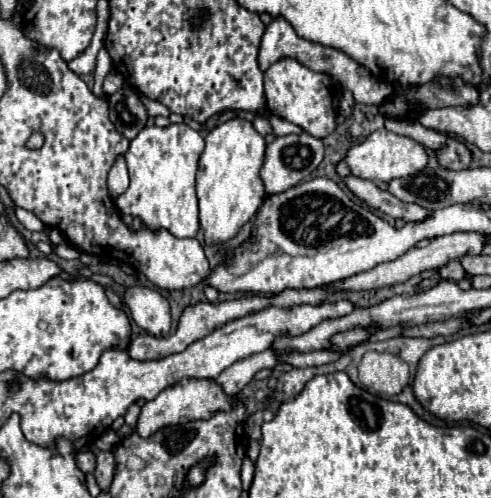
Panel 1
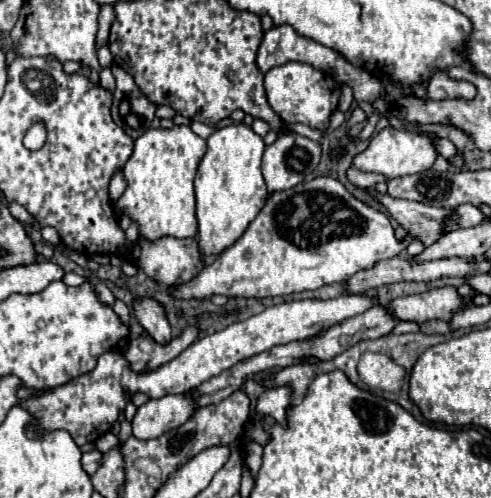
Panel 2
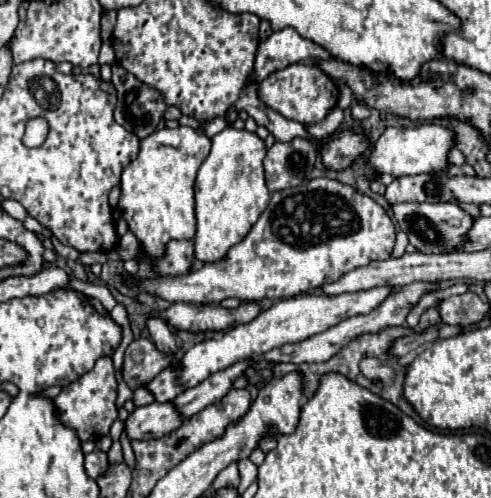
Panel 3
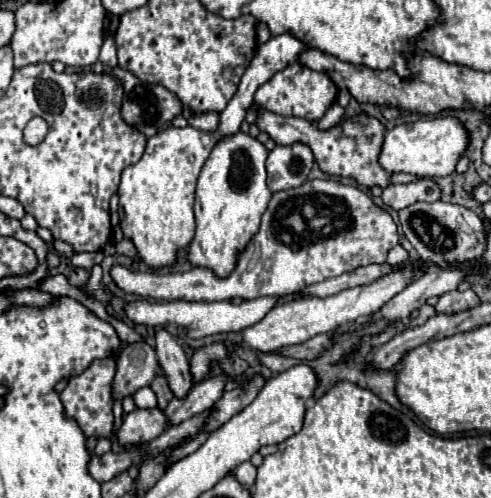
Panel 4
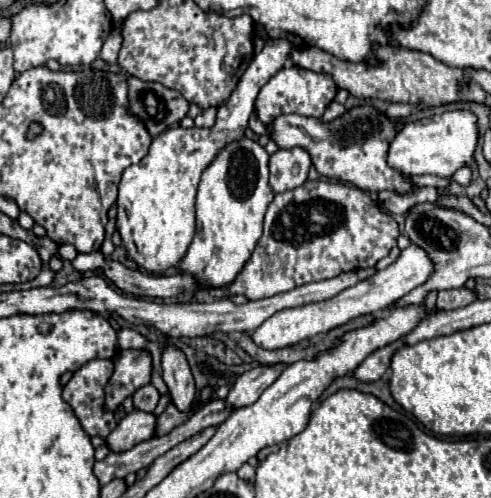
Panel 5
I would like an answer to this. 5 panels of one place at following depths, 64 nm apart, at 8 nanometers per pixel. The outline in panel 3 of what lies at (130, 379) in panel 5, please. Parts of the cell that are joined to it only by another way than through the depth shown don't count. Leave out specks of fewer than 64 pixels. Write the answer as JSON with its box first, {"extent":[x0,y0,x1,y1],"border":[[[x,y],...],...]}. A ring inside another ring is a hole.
{"extent":[122,338,170,390],"border":[[[138,338],[132,340],[132,344],[124,352],[122,380],[128,384],[128,388],[136,390],[148,384],[156,374],[160,374],[168,366],[170,366],[170,356],[158,352],[150,340]]]}

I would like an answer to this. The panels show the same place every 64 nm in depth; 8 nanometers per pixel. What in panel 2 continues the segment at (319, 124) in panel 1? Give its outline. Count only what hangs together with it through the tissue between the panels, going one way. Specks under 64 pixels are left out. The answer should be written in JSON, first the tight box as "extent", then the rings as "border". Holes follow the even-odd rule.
{"extent":[264,62,340,128],"border":[[[288,62],[284,66],[272,68],[264,76],[264,90],[268,104],[286,124],[300,122],[312,128],[326,128],[328,118],[336,110],[340,96],[340,84],[330,74],[302,62]]]}

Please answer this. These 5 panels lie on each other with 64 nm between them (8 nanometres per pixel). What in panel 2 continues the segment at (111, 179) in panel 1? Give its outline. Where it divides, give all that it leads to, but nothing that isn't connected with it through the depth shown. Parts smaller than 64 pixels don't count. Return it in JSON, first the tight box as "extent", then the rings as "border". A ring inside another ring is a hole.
{"extent":[109,172,126,202],"border":[[[116,172],[114,174],[114,178],[112,178],[112,182],[109,184],[109,198],[112,202],[116,202],[118,198],[120,198],[120,194],[124,192],[124,188],[126,188],[126,184],[124,184],[124,176],[122,176],[122,172]]]}

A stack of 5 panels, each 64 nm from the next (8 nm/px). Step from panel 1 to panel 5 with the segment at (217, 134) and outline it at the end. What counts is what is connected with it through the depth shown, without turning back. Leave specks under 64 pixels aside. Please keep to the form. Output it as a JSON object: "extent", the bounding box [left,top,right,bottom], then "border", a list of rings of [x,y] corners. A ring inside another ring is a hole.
{"extent":[180,140,274,288],"border":[[[238,140],[228,144],[216,160],[204,170],[198,196],[196,196],[196,236],[180,262],[180,270],[196,280],[200,288],[224,288],[230,286],[250,260],[258,240],[262,238],[262,222],[268,204],[274,200],[274,192],[268,186],[268,152],[254,140]]]}

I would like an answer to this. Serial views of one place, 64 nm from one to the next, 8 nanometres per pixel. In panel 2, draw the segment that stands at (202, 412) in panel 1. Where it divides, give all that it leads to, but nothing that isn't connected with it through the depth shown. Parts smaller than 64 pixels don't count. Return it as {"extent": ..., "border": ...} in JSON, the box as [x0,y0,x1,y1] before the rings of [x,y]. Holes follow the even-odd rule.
{"extent":[132,396,194,440],"border":[[[164,396],[142,404],[132,420],[132,434],[138,440],[150,440],[164,432],[182,426],[194,414],[194,404],[188,396]]]}

